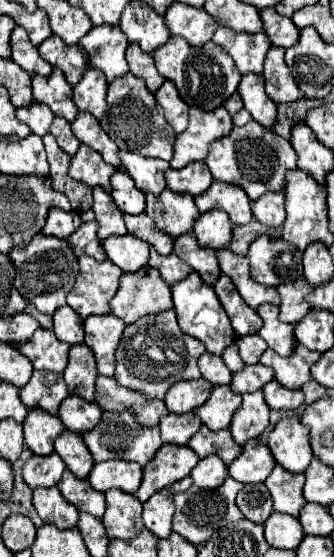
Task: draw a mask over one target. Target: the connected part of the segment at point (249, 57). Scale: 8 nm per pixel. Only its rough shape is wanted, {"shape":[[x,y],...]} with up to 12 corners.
{"shape":[[217,28],[213,42],[241,74],[263,74],[267,36]]}

